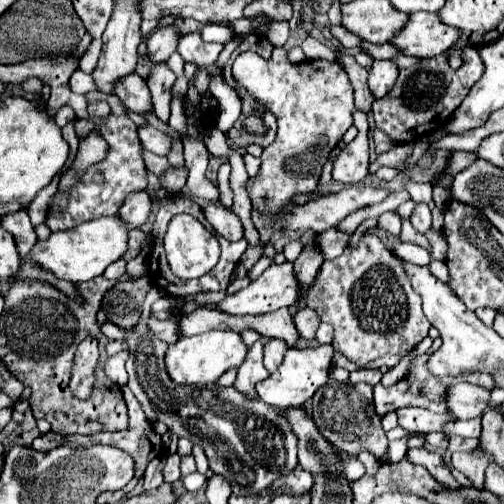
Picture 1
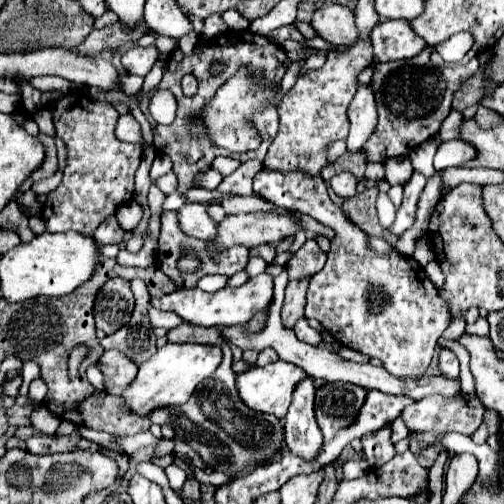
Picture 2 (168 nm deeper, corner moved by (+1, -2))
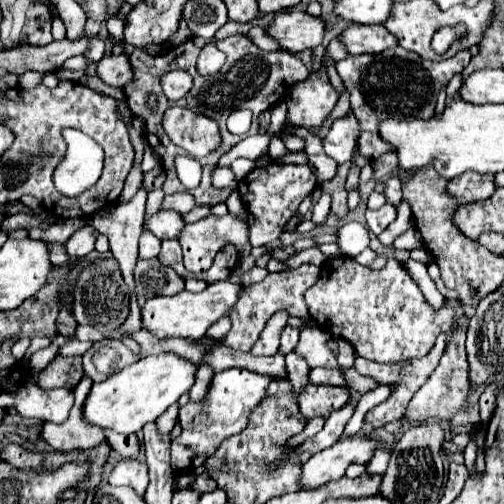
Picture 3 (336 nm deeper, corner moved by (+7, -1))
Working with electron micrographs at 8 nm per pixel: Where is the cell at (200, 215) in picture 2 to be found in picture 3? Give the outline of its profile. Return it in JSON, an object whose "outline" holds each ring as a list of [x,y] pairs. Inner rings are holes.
{"outline":[[[175,210],[157,212],[155,216],[151,216],[149,220],[143,222],[143,228],[149,230],[151,234],[155,234],[159,240],[177,238],[177,232],[181,232],[183,226],[185,226],[185,222],[181,220],[181,214]]]}

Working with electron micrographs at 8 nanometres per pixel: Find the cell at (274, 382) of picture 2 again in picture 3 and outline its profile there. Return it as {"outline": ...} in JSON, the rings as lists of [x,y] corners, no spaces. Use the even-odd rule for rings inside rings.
{"outline":[[[241,368],[215,372],[205,398],[201,402],[189,402],[179,408],[181,434],[171,442],[171,468],[175,472],[191,468],[195,462],[209,458],[225,438],[241,432],[241,428],[245,428],[247,424],[249,412],[261,402],[261,396],[265,394],[269,380],[273,378]]]}

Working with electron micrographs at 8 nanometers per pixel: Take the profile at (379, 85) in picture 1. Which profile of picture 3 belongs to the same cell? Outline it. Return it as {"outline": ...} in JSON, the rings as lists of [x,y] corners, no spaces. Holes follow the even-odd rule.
{"outline":[[[353,112],[335,120],[329,134],[323,138],[323,152],[337,164],[349,162],[355,150],[355,140],[359,138],[359,124]]]}

